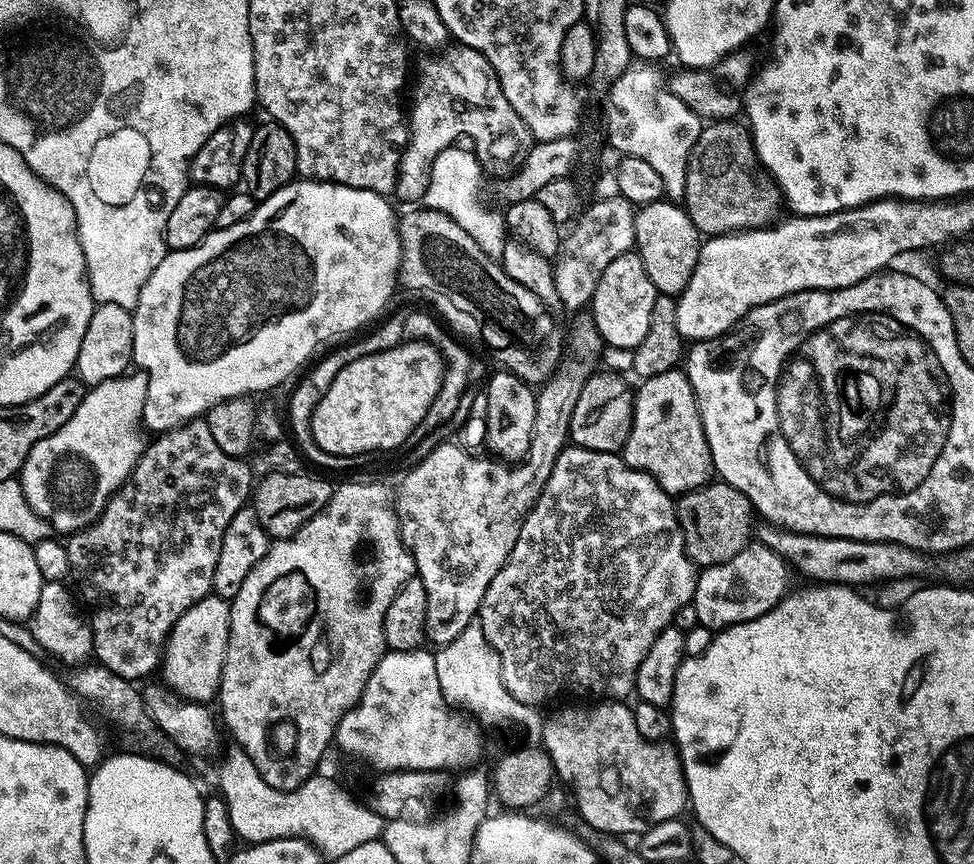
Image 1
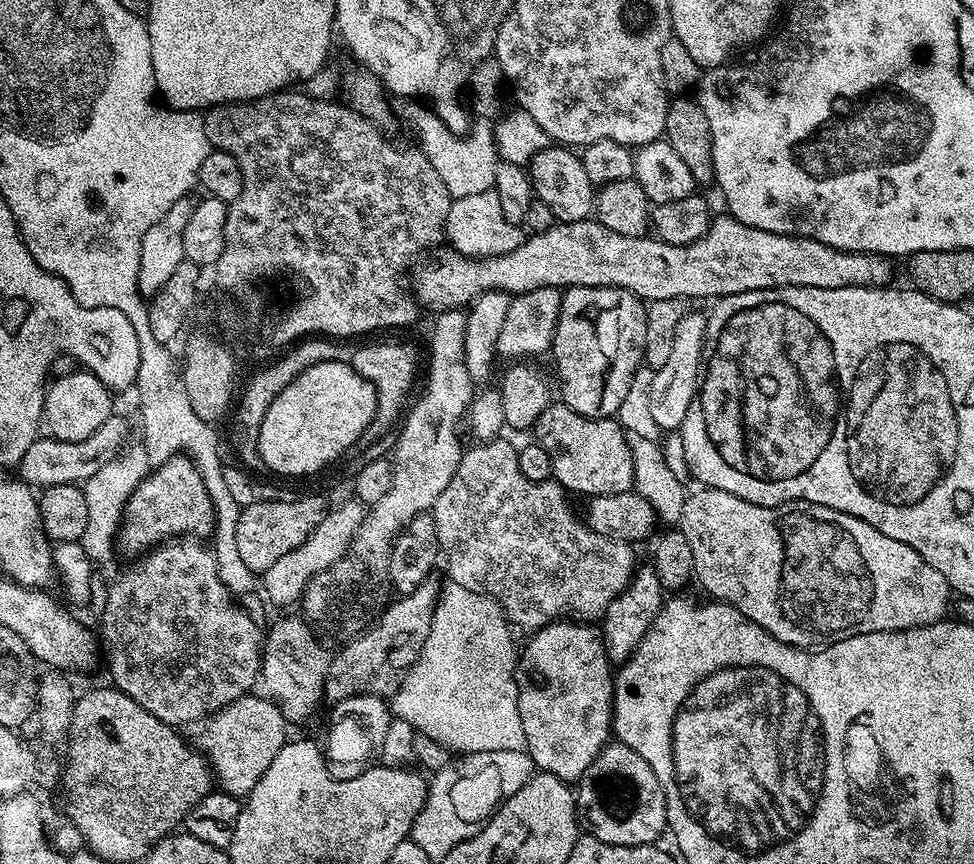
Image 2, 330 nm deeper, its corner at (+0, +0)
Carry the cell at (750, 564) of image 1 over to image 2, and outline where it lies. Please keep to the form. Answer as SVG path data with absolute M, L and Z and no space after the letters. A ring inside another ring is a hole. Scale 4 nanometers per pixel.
M711 486L697 487L697 492L689 491L684 497L682 514L678 521L678 531L686 534L686 542L690 542L690 550L696 555L696 571L694 573L695 583L701 584L709 592L711 599L716 602L723 602L734 610L738 610L750 622L762 626L774 638L778 638L783 644L792 644L795 648L806 648L815 650L824 647L825 638L832 640L845 640L858 634L870 634L871 632L901 632L907 628L921 628L927 624L937 624L945 619L950 612L950 601L954 593L948 587L946 578L926 562L906 542L897 542L895 538L886 538L882 530L874 530L870 522L862 522L862 518L854 518L850 514L842 514L830 506L818 506L814 502L805 500L791 500L788 504L770 506L758 506L754 502L746 502L726 490L718 490Z

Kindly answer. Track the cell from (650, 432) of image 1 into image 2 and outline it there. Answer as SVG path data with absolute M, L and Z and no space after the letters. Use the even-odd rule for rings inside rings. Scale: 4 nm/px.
M562 402L548 405L534 425L535 443L550 454L551 479L563 486L566 492L581 492L584 498L618 494L635 485L634 462L628 449L628 437L615 419L588 420L570 410Z

